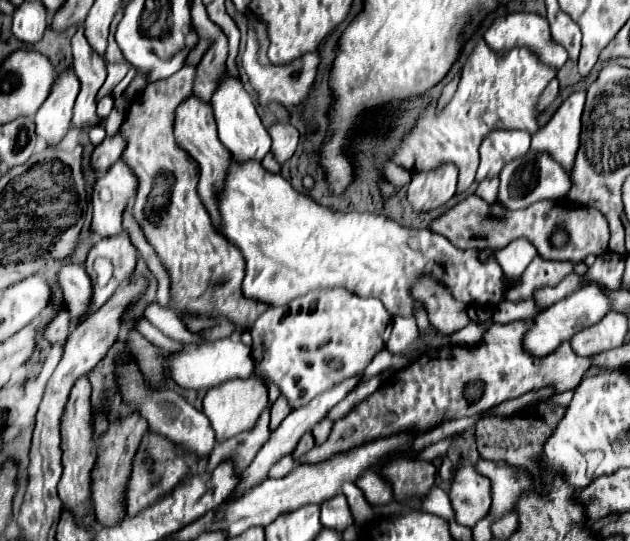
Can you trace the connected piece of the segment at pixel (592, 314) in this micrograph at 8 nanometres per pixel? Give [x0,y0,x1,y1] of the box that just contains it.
[521,285,609,357]

